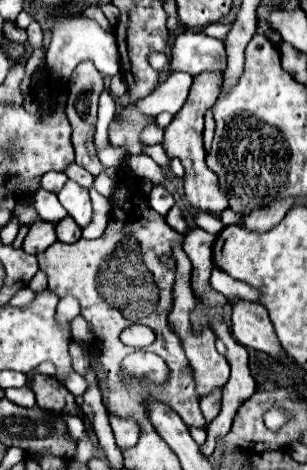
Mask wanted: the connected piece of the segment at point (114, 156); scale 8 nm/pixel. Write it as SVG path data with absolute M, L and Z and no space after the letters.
M110 145L108 148L98 153L98 158L105 167L119 167L125 155L123 148Z

